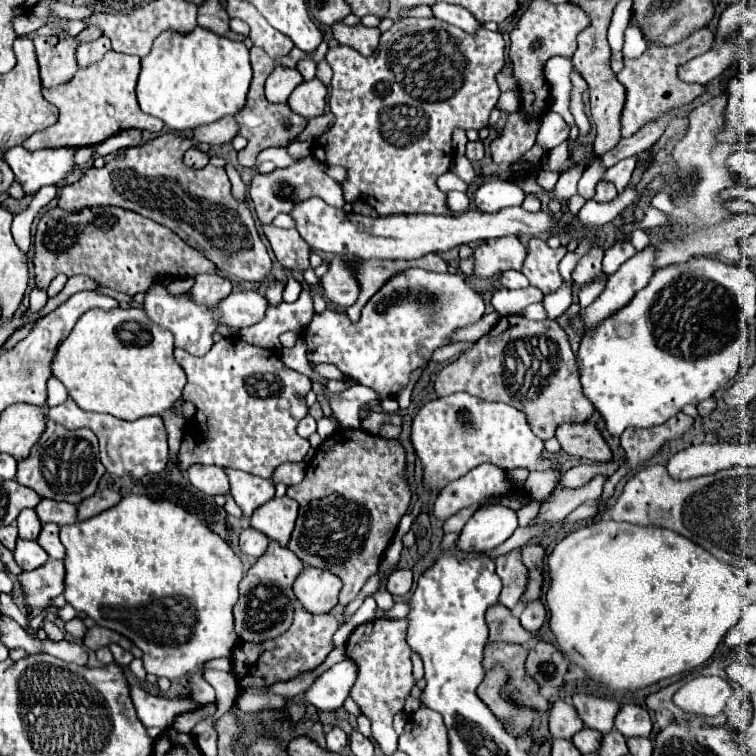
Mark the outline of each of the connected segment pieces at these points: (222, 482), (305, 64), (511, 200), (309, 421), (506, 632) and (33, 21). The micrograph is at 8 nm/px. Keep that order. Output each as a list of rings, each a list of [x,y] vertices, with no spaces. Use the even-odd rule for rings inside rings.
[[[200,463],[190,465],[188,479],[196,489],[200,489],[206,495],[222,495],[230,487],[226,473],[216,465],[212,465],[212,467],[210,465],[200,465]]]
[[[302,59],[302,63],[298,63],[296,69],[302,73],[304,81],[310,81],[310,79],[316,77],[316,63],[310,61],[310,59]]]
[[[508,181],[484,183],[474,193],[474,201],[476,201],[478,209],[484,213],[498,213],[506,207],[522,205],[524,197],[526,197],[524,191]]]
[[[306,415],[300,423],[298,423],[298,435],[300,437],[310,437],[316,431],[316,419],[312,415]]]
[[[492,605],[486,611],[486,625],[490,631],[488,643],[504,641],[504,643],[528,643],[534,639],[532,633],[524,631],[520,621],[510,613],[510,609],[502,605]]]
[[[20,15],[14,19],[14,31],[22,37],[22,35],[28,35],[32,31],[36,31],[38,27],[42,27],[44,21],[34,17],[34,15]]]

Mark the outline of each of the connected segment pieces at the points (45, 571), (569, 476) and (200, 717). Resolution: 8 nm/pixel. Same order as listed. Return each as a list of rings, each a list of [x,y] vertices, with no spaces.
[[[48,559],[46,565],[18,575],[24,601],[30,609],[46,611],[52,599],[64,591],[65,567],[63,560]]]
[[[612,461],[602,463],[602,465],[576,465],[576,467],[568,469],[568,471],[562,475],[560,483],[562,483],[564,487],[582,487],[582,485],[588,483],[596,473],[606,473],[606,475],[610,475],[610,473],[614,473],[616,469],[618,469],[618,467],[612,467]]]
[[[208,703],[208,705],[202,705],[200,709],[196,709],[196,711],[192,711],[192,713],[184,713],[184,715],[178,715],[178,717],[174,719],[172,727],[174,727],[176,731],[184,731],[184,733],[190,733],[190,731],[194,729],[194,725],[196,725],[196,723],[204,721],[208,715],[214,715],[214,711],[216,711],[216,703]]]

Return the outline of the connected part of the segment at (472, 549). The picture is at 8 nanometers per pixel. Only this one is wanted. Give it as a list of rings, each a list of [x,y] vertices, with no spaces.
[[[502,505],[482,507],[468,519],[464,529],[460,531],[456,547],[462,553],[480,555],[502,545],[516,527],[516,513],[512,509]]]

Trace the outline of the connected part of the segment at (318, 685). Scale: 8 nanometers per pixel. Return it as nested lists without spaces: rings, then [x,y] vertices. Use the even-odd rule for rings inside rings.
[[[346,659],[336,663],[332,669],[324,671],[314,679],[314,683],[304,691],[306,703],[314,705],[320,711],[334,711],[342,707],[344,699],[348,697],[350,685],[354,685],[356,665],[354,661]]]

